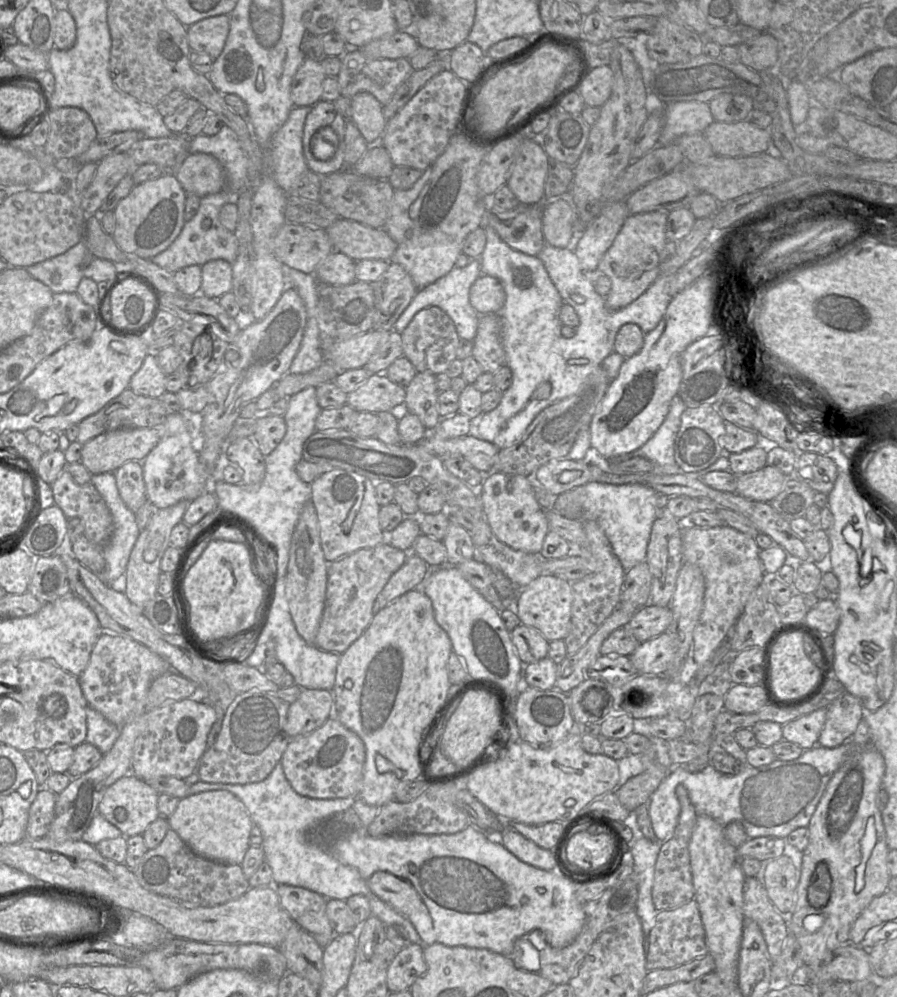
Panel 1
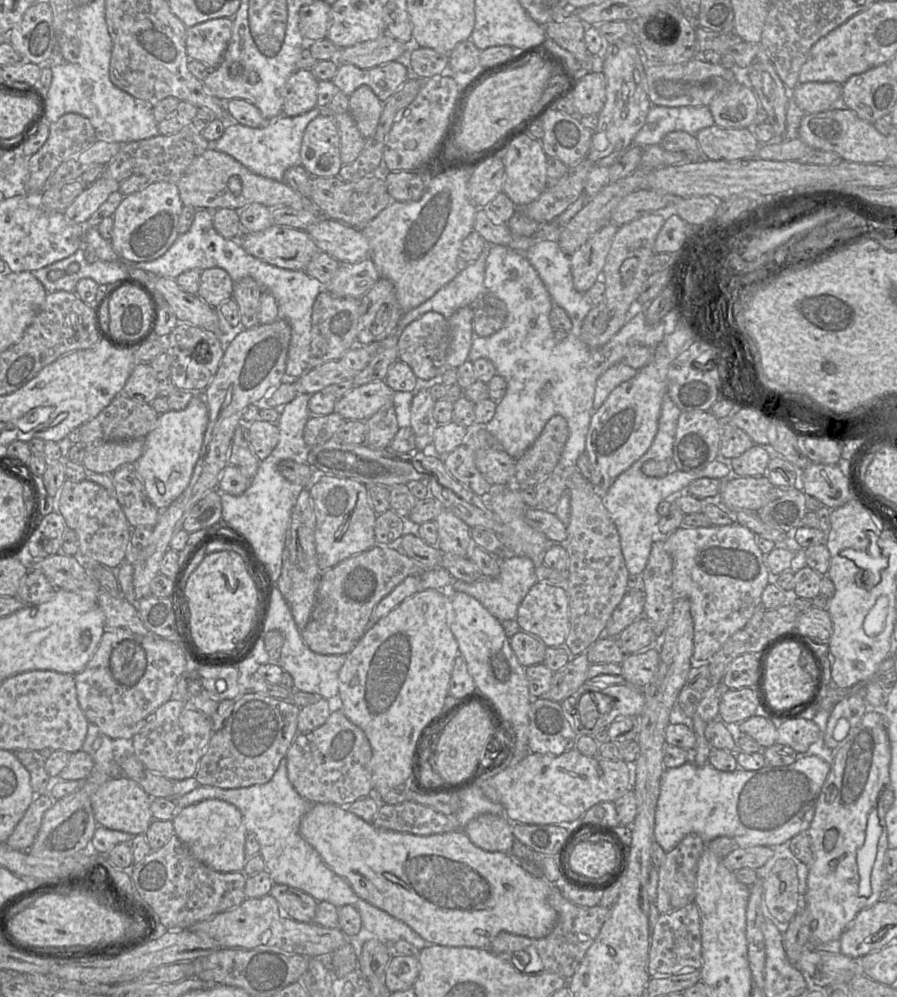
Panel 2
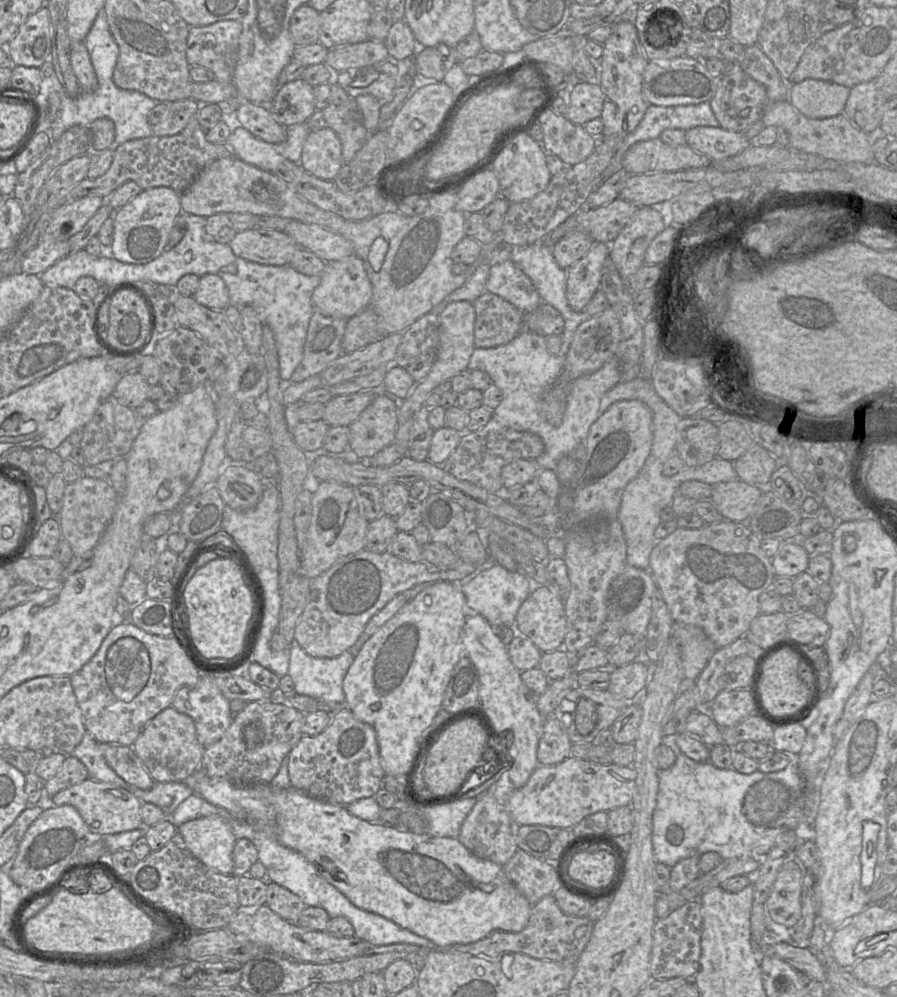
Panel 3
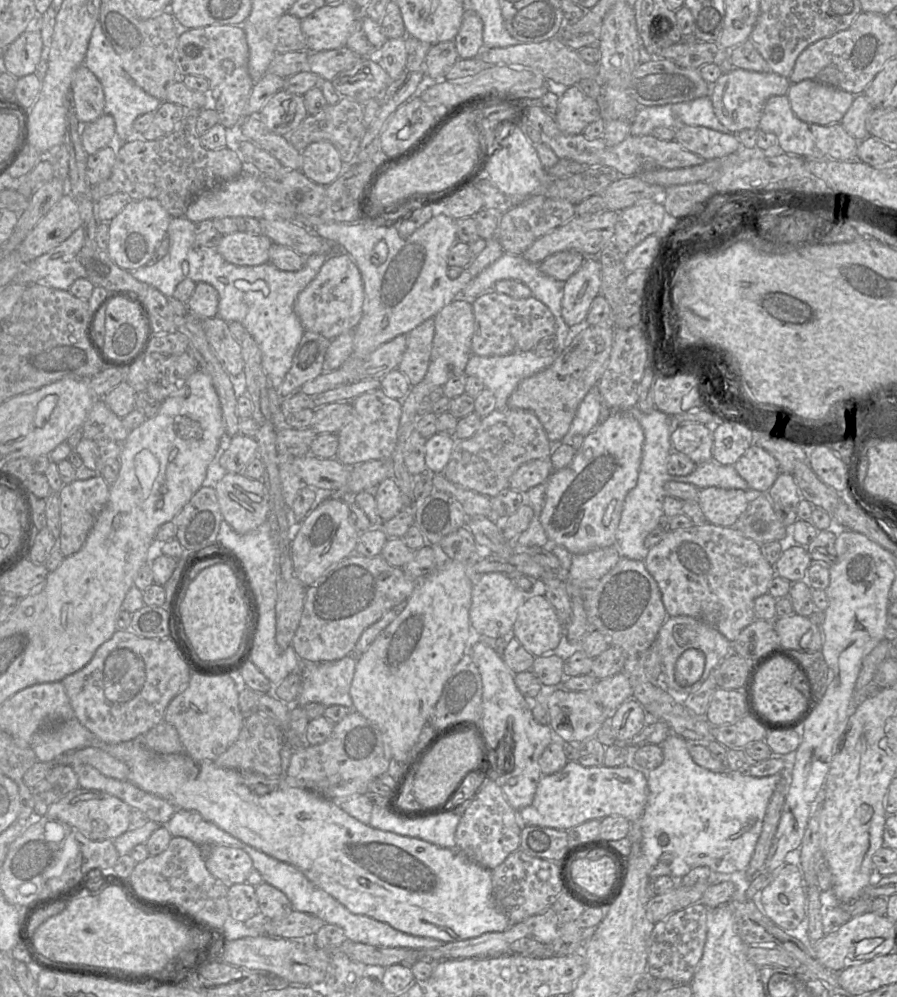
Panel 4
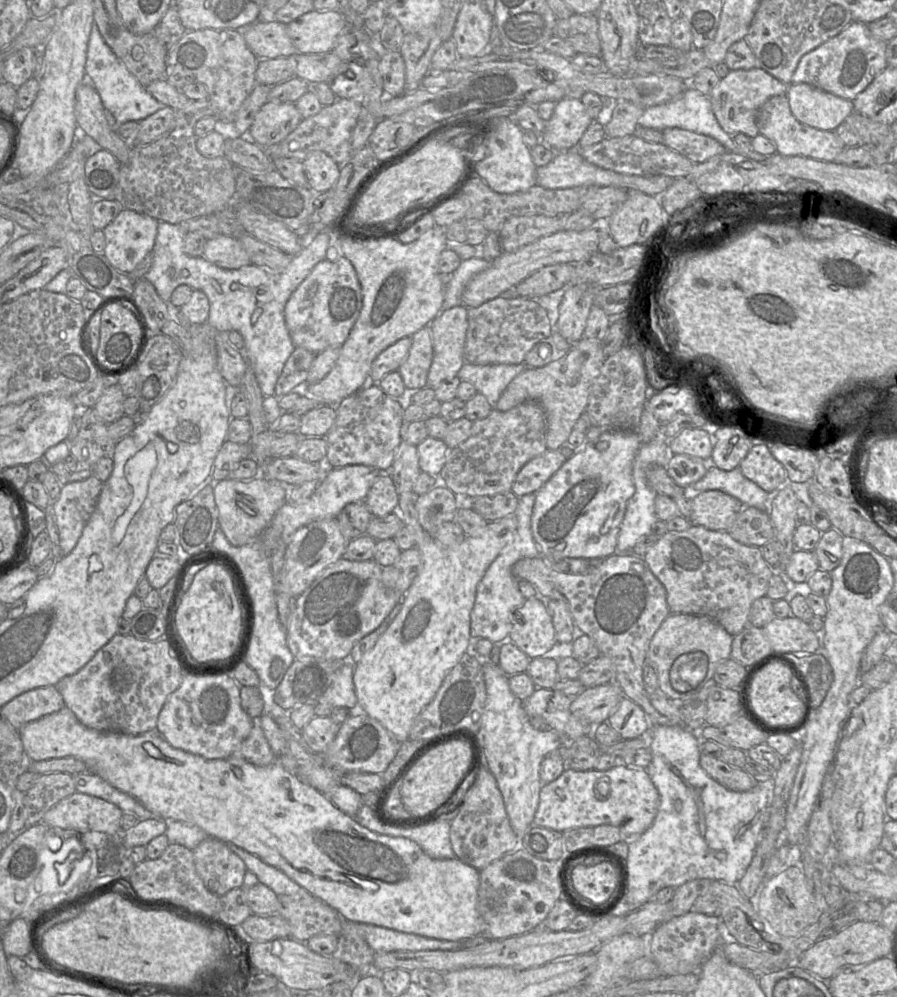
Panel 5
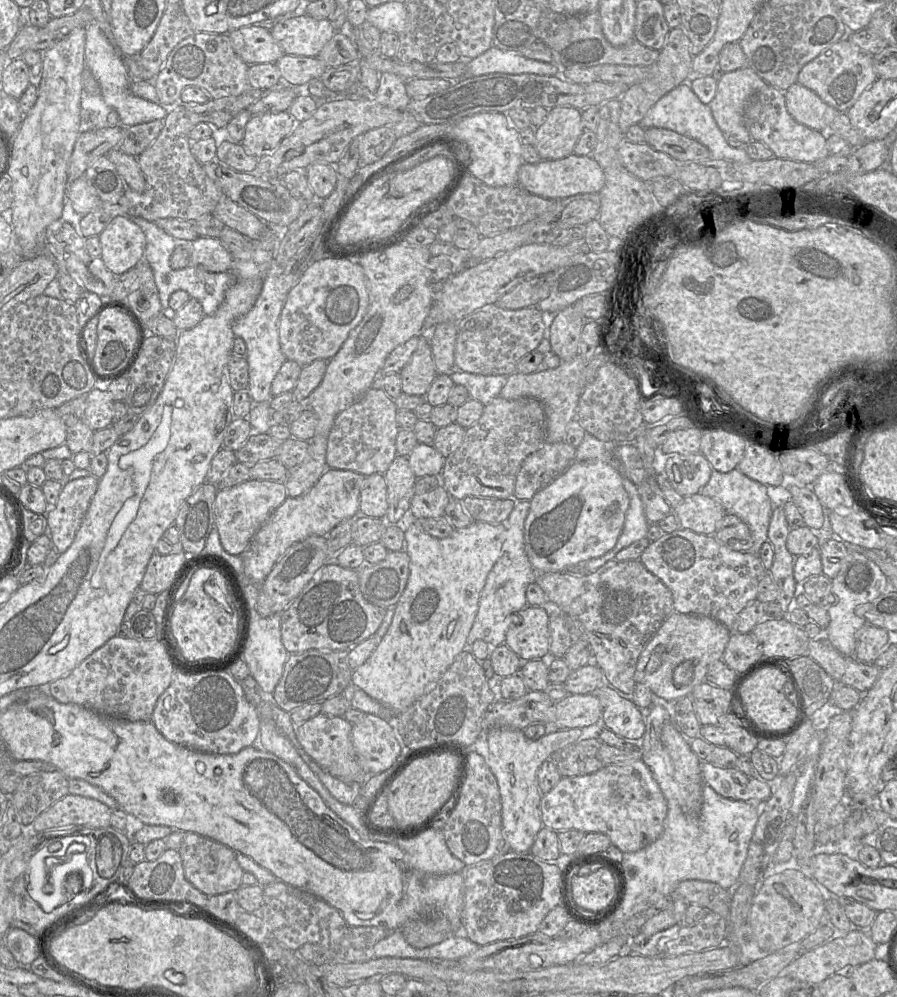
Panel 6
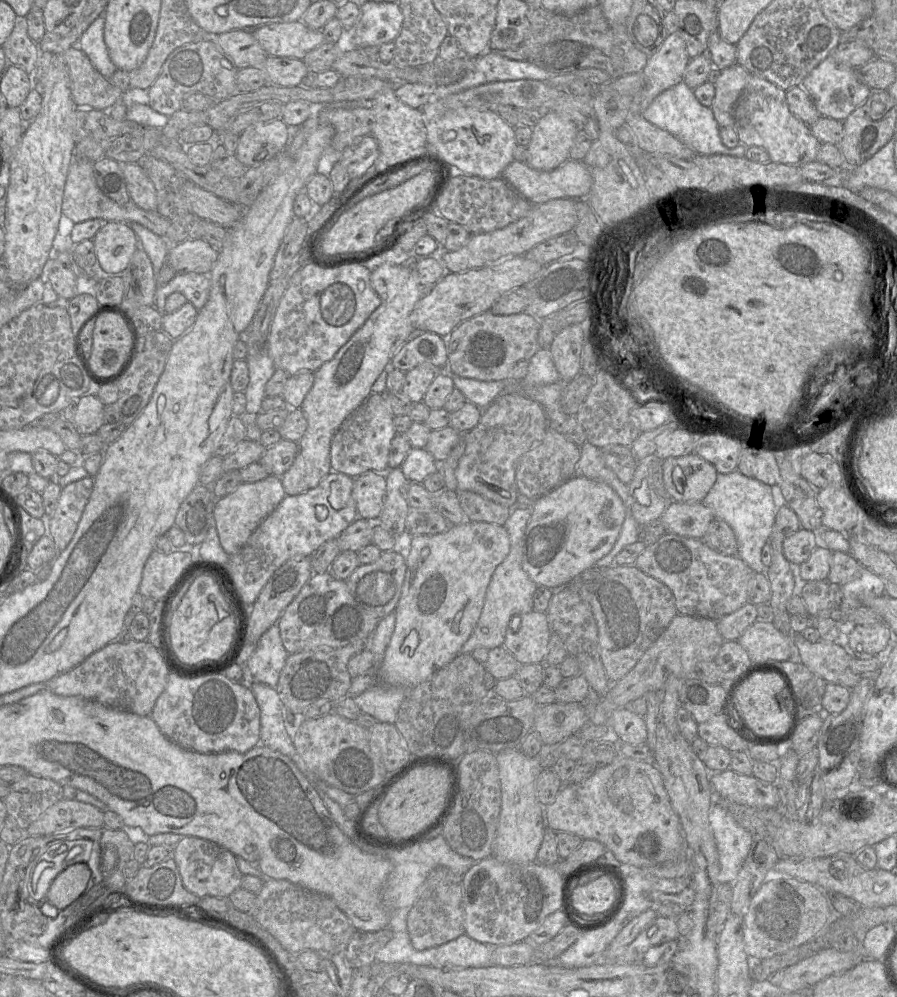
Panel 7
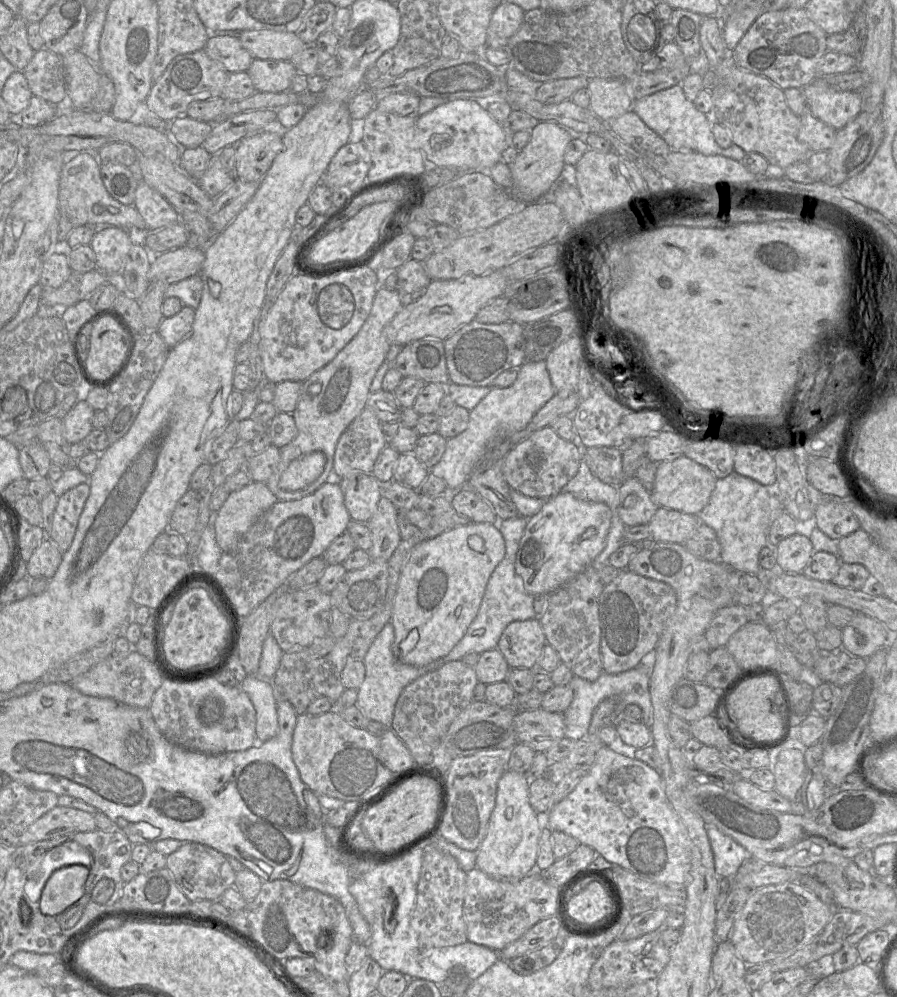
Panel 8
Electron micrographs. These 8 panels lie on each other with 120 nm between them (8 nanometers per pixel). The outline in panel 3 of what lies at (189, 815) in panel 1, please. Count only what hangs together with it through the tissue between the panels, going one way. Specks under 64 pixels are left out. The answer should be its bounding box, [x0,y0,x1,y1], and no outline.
[177,817,237,875]

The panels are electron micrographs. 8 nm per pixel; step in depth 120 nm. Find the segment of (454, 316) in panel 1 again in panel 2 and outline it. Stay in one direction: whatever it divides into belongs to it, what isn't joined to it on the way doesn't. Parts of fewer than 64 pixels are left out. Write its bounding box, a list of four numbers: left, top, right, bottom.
[396,245,489,333]

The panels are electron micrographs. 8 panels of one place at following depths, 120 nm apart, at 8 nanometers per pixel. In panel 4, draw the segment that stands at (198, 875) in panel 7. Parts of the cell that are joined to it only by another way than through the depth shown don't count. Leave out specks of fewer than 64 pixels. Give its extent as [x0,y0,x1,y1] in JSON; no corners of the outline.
[206,846,253,887]

